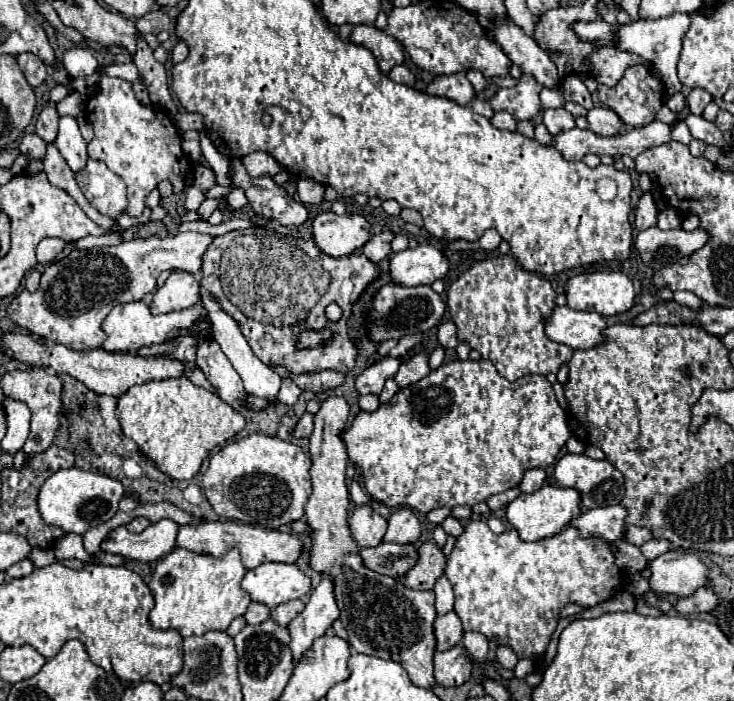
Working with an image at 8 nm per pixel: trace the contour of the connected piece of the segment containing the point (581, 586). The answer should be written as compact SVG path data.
M472 519L456 539L446 573L454 587L454 611L464 631L478 631L498 647L510 647L518 659L540 663L560 611L574 603L594 607L614 597L624 585L624 571L616 565L606 541L580 537L576 527L566 527L554 537L534 543L522 541L514 527L496 535L482 519Z

